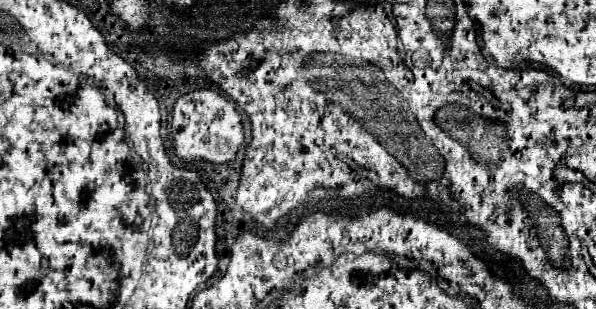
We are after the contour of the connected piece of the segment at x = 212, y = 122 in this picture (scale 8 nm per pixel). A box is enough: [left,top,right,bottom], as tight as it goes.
[172,90,244,164]

